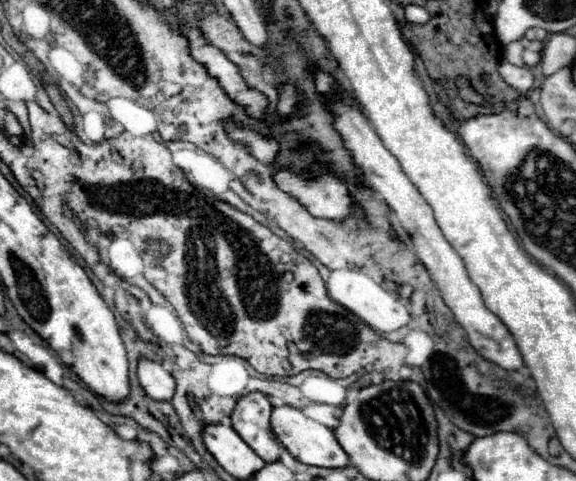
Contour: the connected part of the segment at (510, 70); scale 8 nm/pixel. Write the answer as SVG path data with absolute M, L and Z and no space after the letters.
M501 60L499 74L511 88L515 88L521 94L525 94L533 86L533 74L525 66L513 66L507 60Z

